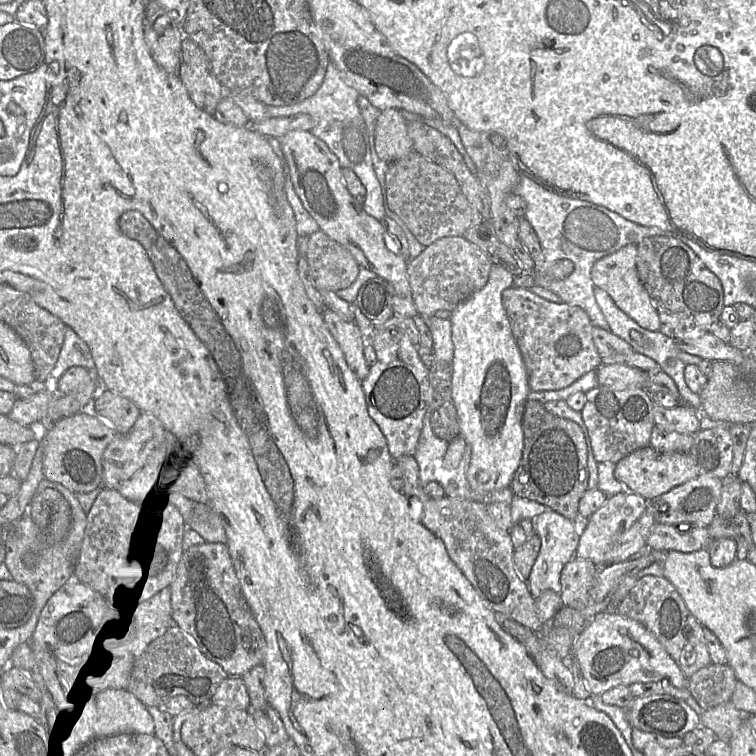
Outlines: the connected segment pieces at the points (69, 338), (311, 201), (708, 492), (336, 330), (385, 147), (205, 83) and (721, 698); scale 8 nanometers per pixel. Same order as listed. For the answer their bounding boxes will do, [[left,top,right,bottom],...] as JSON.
[[48,326,95,383],[280,130,412,298],[651,474,723,527],[321,309,370,381],[374,108,413,163],[178,37,227,115],[687,663,737,710]]

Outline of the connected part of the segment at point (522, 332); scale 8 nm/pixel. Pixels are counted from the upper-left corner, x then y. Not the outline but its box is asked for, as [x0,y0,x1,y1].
[502,287,602,391]

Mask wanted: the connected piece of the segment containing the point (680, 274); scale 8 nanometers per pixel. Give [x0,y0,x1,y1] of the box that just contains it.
[637,237,725,339]

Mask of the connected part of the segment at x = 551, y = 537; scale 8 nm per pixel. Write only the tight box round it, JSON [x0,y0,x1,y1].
[526,509,581,598]

